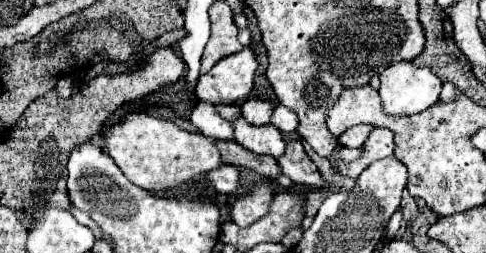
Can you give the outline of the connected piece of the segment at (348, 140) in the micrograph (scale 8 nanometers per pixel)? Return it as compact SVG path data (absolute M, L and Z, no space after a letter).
M355 125L351 129L347 129L341 137L339 137L339 143L343 147L361 147L367 139L367 135L373 131L375 127L373 125Z

